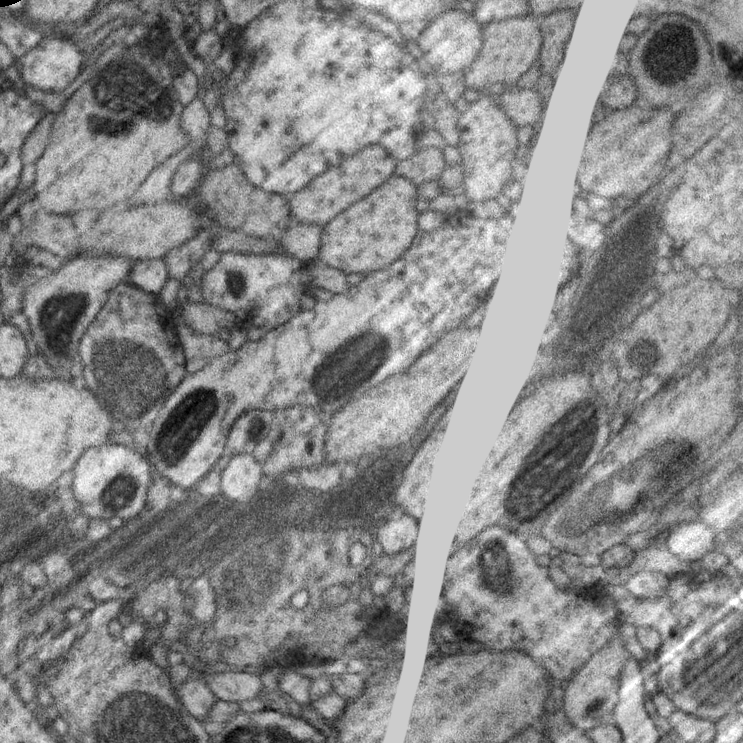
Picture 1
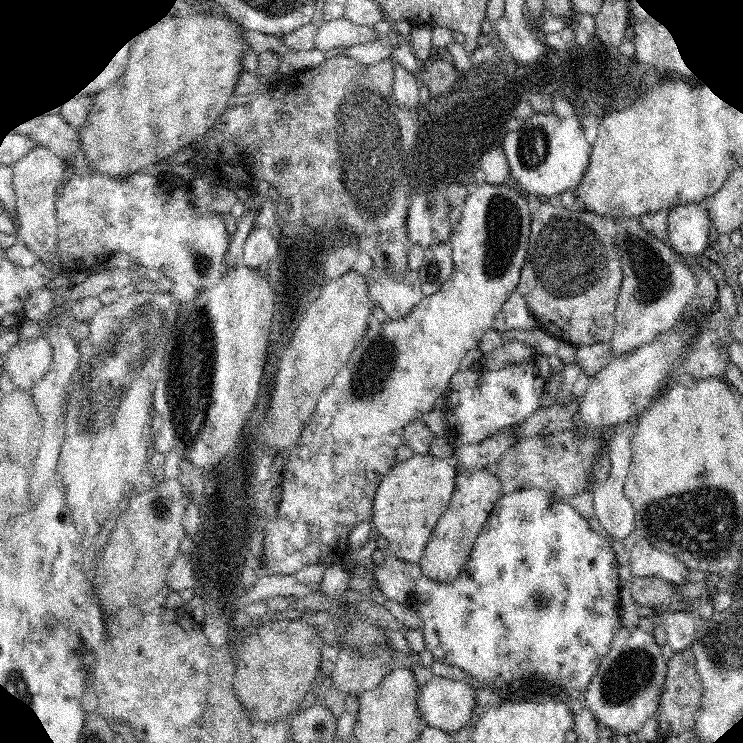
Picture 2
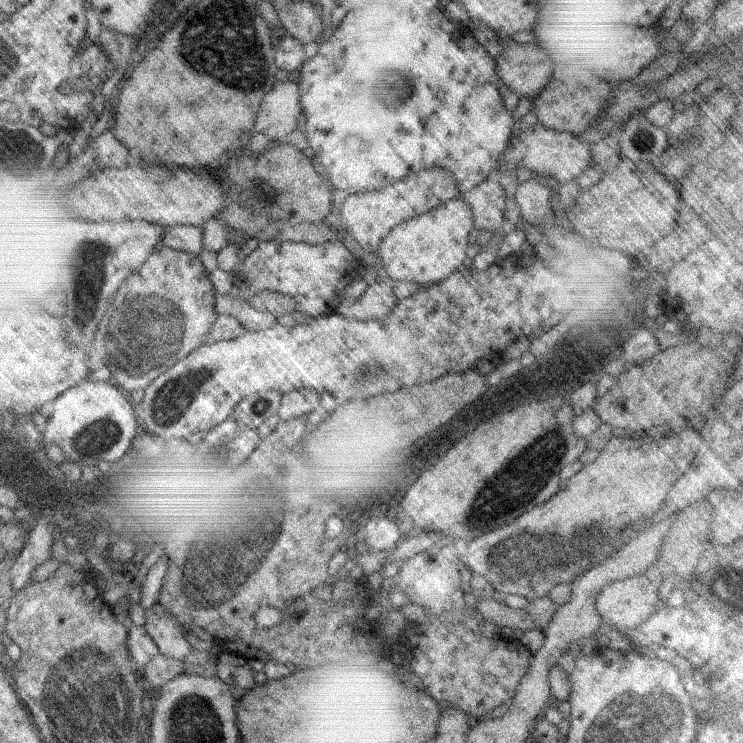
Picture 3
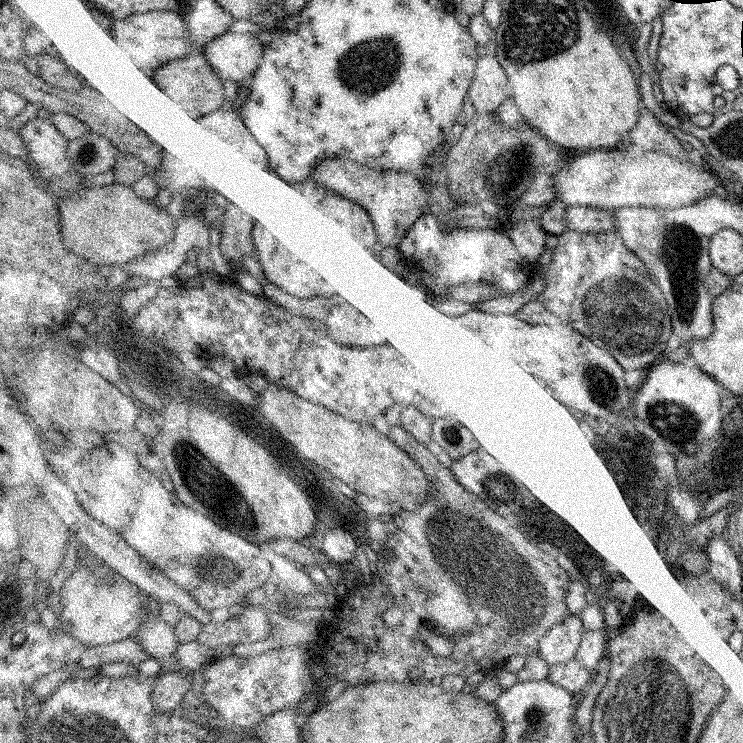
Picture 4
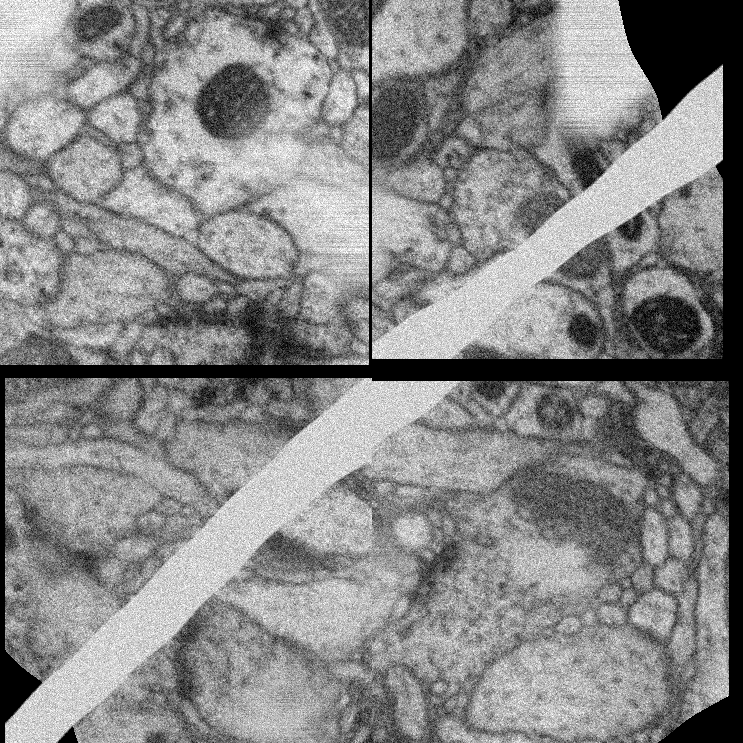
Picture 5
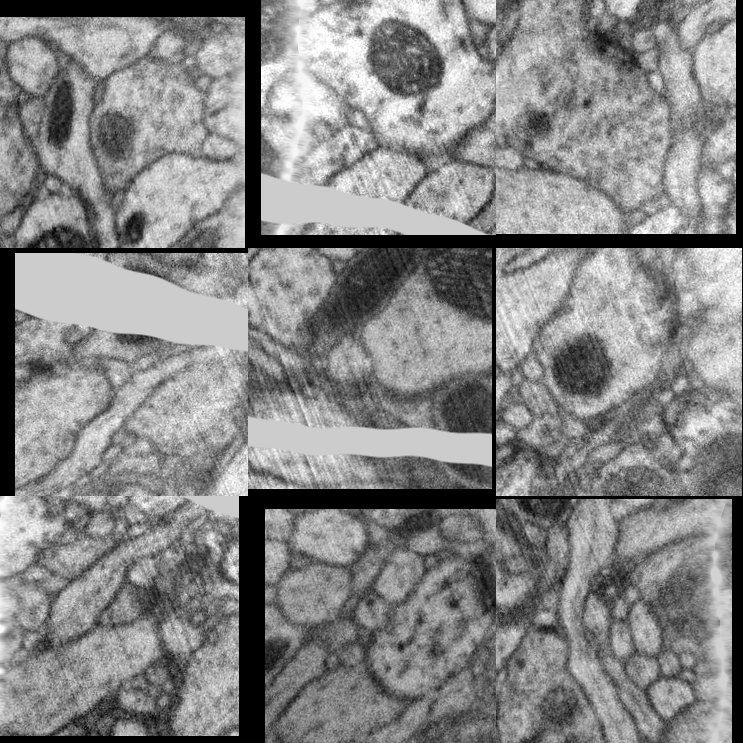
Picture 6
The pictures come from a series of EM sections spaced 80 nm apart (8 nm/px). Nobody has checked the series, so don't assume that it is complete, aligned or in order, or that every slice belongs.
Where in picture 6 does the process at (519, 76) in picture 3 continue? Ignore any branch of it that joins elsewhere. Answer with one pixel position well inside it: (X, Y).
(269, 561)

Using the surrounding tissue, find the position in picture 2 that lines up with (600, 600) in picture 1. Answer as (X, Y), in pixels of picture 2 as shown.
(79, 268)

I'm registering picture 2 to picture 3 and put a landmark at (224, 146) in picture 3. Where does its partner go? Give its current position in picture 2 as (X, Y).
(630, 446)

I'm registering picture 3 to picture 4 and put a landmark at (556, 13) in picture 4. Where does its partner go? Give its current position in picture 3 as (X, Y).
(207, 34)

